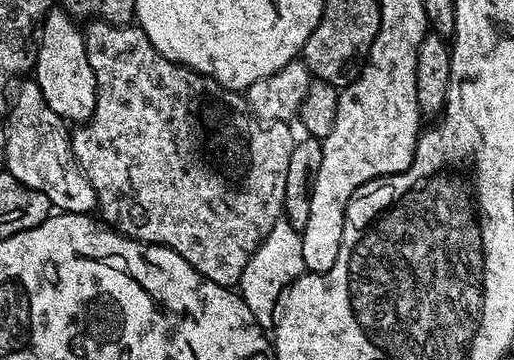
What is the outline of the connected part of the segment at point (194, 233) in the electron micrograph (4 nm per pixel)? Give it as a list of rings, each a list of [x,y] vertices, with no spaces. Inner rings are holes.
[[[93,19],[84,26],[83,32],[85,35],[85,46],[87,47],[87,59],[91,59],[91,71],[95,71],[97,97],[95,99],[95,107],[93,108],[93,120],[78,124],[76,128],[72,130],[71,140],[73,142],[73,157],[77,161],[77,166],[87,175],[87,179],[91,183],[91,187],[97,196],[96,212],[99,214],[100,220],[104,221],[110,229],[116,229],[117,232],[123,234],[124,237],[130,237],[132,241],[143,241],[147,245],[166,245],[168,249],[175,251],[183,259],[187,259],[187,263],[191,263],[193,269],[199,270],[204,277],[211,279],[215,283],[230,287],[236,286],[243,275],[243,267],[247,267],[247,259],[251,259],[251,255],[257,250],[263,238],[269,234],[271,227],[275,227],[275,223],[282,220],[285,207],[285,188],[287,187],[287,166],[289,160],[291,160],[291,151],[295,144],[295,136],[293,137],[292,131],[289,130],[290,126],[283,121],[270,121],[268,123],[258,121],[257,118],[249,112],[249,104],[246,103],[244,96],[238,95],[232,89],[225,89],[215,79],[204,77],[202,73],[197,73],[193,69],[188,69],[185,65],[180,65],[171,59],[167,59],[162,53],[155,51],[151,39],[147,39],[145,32],[136,24],[118,25],[104,19]]]

